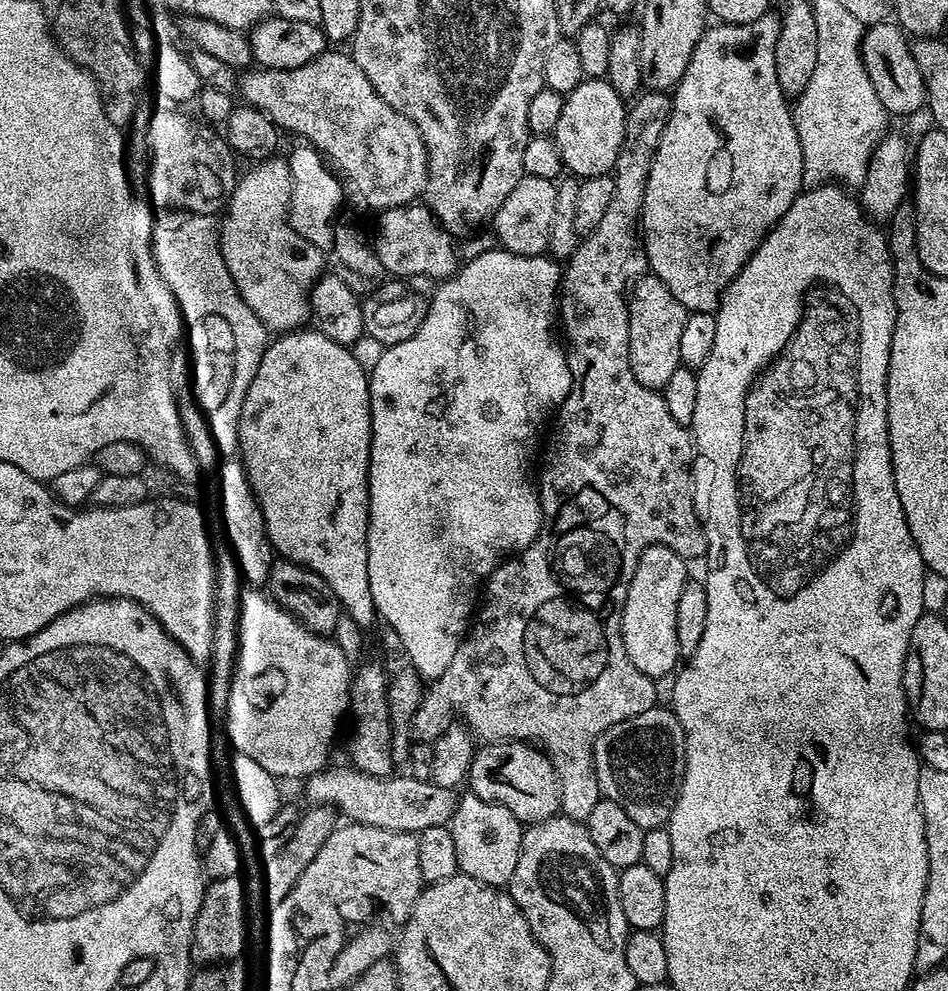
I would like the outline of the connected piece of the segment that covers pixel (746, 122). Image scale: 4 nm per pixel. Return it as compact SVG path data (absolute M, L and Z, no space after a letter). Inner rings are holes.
M772 14L759 16L753 24L726 24L716 22L705 31L704 36L698 42L690 62L686 66L686 74L682 74L680 83L671 93L672 115L666 122L664 134L660 139L654 155L650 160L648 170L648 185L644 191L644 211L642 213L642 243L648 254L648 266L651 275L657 276L682 302L685 308L692 312L717 311L722 297L728 291L728 285L736 279L738 273L744 269L753 252L760 247L764 237L776 227L790 210L792 203L796 201L801 191L804 179L804 155L798 138L796 121L793 109L790 107L789 97L784 95L782 86L778 86L778 70L774 62L774 50L776 39L780 32L780 21Z

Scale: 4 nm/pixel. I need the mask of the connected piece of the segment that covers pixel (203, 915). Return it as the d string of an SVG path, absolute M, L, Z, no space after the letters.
M247 872L241 876L228 876L225 880L213 880L205 887L200 911L195 913L194 927L190 932L190 955L197 965L212 966L217 962L228 962L239 957L236 955L243 950L244 935L248 932L248 911L266 892L265 877Z

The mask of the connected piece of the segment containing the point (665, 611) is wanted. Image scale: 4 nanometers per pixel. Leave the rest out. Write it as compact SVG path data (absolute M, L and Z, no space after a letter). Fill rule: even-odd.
M656 544L645 550L634 570L622 614L622 638L626 642L630 662L634 662L634 666L638 666L638 670L647 676L661 678L667 672L675 673L681 663L678 602L683 595L684 585L690 580L687 566L685 557L676 549Z

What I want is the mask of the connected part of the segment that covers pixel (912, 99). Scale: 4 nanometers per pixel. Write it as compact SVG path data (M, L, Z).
M883 22L871 25L865 31L864 41L860 43L860 56L864 59L870 86L874 86L874 94L878 94L889 117L908 116L919 104L921 107L926 92L922 87L920 65L912 53L909 37L899 24Z

